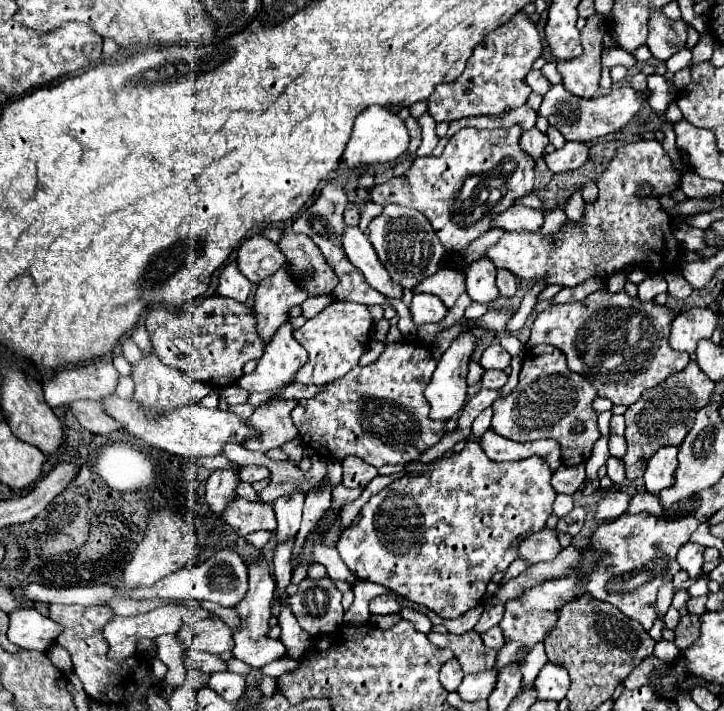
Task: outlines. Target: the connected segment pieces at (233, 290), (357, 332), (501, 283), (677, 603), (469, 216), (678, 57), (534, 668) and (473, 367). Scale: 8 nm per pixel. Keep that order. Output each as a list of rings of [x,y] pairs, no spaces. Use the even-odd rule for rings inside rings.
[[[230,261],[222,271],[218,279],[218,295],[232,297],[236,301],[246,301],[252,291],[252,283],[240,273],[236,261]]]
[[[332,301],[324,311],[316,317],[308,319],[300,329],[294,331],[296,341],[308,351],[308,361],[298,369],[296,381],[326,385],[340,377],[344,377],[350,369],[354,369],[368,345],[370,331],[374,319],[368,313],[366,305],[350,303],[350,301]]]
[[[498,269],[496,287],[500,289],[502,295],[510,297],[510,295],[514,295],[514,291],[516,291],[516,277],[514,277],[508,269]]]
[[[680,589],[674,593],[674,599],[672,599],[672,607],[678,609],[680,613],[686,613],[686,601],[690,599],[690,593],[688,589]]]
[[[522,127],[478,131],[460,129],[454,133],[440,157],[416,157],[402,177],[376,185],[372,199],[378,205],[400,203],[424,213],[440,243],[450,255],[462,253],[474,239],[492,229],[500,211],[512,207],[518,197],[534,189],[534,159],[518,145]]]
[[[684,47],[684,49],[680,49],[678,53],[674,53],[674,55],[666,61],[664,79],[666,79],[668,83],[672,83],[674,73],[680,71],[680,69],[684,69],[684,67],[690,67],[690,65],[692,65],[692,51],[690,51],[688,47]]]
[[[538,641],[538,643],[530,649],[528,657],[526,657],[524,663],[522,663],[522,681],[534,681],[536,675],[538,675],[538,671],[544,667],[546,661],[548,661],[548,659],[546,659],[544,645],[542,645],[542,641]]]
[[[470,361],[470,365],[468,365],[468,385],[478,383],[482,379],[482,375],[484,375],[484,367],[476,361]]]

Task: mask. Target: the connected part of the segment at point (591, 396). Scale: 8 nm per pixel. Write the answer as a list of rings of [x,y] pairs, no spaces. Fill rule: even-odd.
[[[538,345],[526,351],[516,389],[492,403],[492,431],[512,441],[534,441],[542,437],[556,439],[562,447],[562,463],[580,465],[590,459],[592,445],[600,437],[596,423],[598,413],[592,407],[596,397],[598,391],[586,377],[566,371],[566,357],[560,349],[554,349],[552,345]],[[558,393],[560,399],[556,399]],[[576,423],[584,425],[582,433],[574,431]]]

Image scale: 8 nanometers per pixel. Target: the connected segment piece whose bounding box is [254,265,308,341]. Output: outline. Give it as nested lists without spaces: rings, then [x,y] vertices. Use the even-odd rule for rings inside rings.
[[[288,265],[280,267],[274,275],[260,281],[254,295],[254,313],[258,319],[258,333],[264,341],[270,341],[272,333],[288,321],[288,309],[302,305],[308,291],[294,279]]]

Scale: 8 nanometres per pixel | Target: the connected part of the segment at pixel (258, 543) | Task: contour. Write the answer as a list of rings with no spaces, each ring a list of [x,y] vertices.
[[[256,531],[256,533],[250,533],[248,537],[246,537],[246,541],[250,543],[250,545],[254,545],[254,547],[264,547],[270,539],[272,539],[272,531]]]

